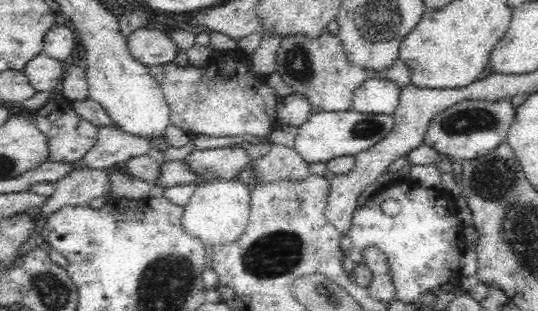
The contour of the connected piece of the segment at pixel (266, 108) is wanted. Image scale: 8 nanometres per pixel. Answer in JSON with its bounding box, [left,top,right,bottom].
[149,50,280,145]

